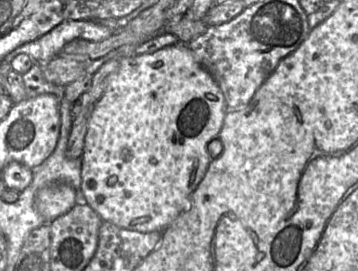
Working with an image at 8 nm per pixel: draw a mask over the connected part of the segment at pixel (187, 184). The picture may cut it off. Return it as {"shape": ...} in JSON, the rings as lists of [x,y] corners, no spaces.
{"shape":[[[178,42],[153,53],[120,58],[118,69],[110,76],[102,97],[94,105],[87,121],[87,131],[81,157],[81,194],[85,202],[99,215],[102,221],[128,230],[143,233],[163,232],[190,203],[211,162],[209,143],[219,138],[228,107],[224,95],[213,77],[195,60],[187,44]]]}

